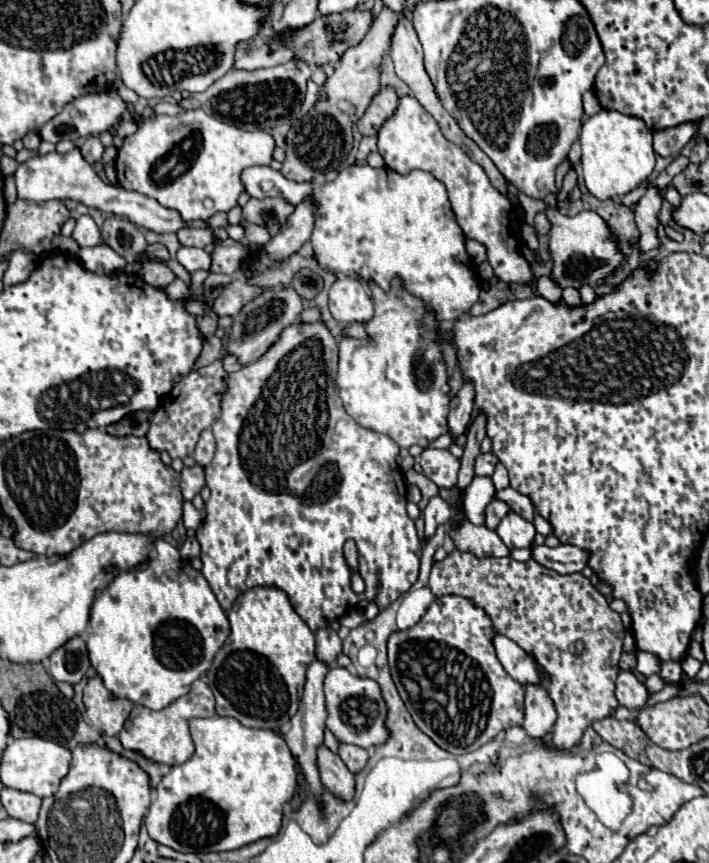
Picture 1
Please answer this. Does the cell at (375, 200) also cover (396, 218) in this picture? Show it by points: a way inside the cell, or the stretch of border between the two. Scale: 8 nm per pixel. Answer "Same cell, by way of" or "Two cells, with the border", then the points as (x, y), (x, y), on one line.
Same cell, by way of (380, 216)

